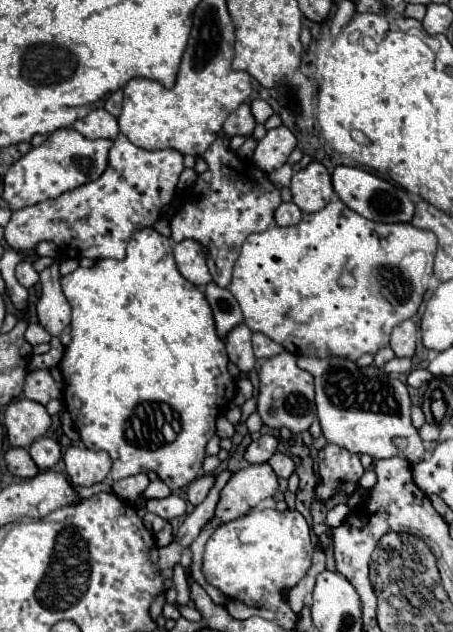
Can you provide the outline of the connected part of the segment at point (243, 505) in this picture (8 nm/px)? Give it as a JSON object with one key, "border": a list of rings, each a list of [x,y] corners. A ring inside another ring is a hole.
{"border":[[[269,463],[249,465],[249,467],[245,467],[245,469],[235,471],[235,473],[231,475],[231,479],[227,481],[227,485],[225,485],[225,487],[221,489],[221,493],[219,493],[219,501],[217,501],[217,507],[215,507],[215,515],[213,515],[213,517],[209,519],[209,523],[201,529],[199,537],[191,543],[191,551],[193,551],[193,577],[195,577],[195,581],[199,581],[199,585],[203,585],[203,589],[207,589],[207,593],[211,595],[211,599],[213,599],[215,603],[225,605],[225,603],[229,601],[229,597],[227,597],[225,593],[219,593],[219,589],[207,585],[207,581],[205,581],[205,577],[203,577],[203,573],[201,573],[201,557],[203,557],[203,547],[205,547],[207,539],[211,537],[211,533],[213,533],[219,525],[225,525],[225,523],[229,523],[229,521],[233,521],[233,519],[237,519],[237,517],[241,517],[241,515],[251,513],[263,499],[273,497],[273,495],[277,493],[277,489],[279,489],[279,481],[277,481],[277,475],[275,475],[275,471],[271,469]]]}

